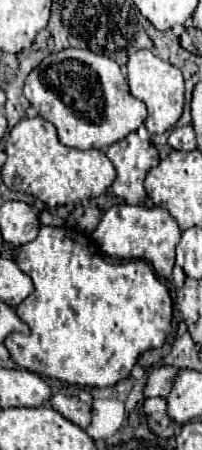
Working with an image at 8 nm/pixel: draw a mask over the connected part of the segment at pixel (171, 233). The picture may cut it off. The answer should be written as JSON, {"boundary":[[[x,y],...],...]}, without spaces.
{"boundary":[[[113,205],[97,229],[91,235],[97,249],[101,249],[109,257],[119,259],[143,259],[153,265],[155,273],[163,279],[171,277],[171,269],[175,263],[175,247],[181,239],[181,231],[177,221],[161,207],[131,207],[131,205]]]}

